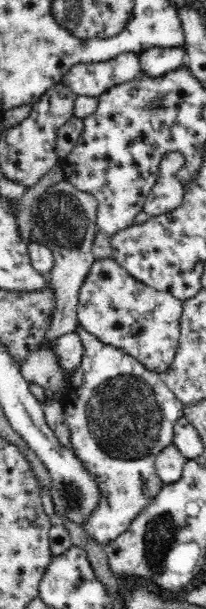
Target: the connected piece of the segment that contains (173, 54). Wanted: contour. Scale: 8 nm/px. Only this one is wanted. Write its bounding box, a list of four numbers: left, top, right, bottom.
[139,47,187,76]

